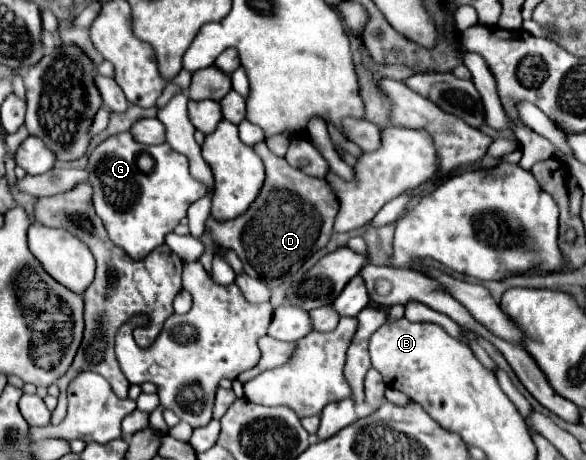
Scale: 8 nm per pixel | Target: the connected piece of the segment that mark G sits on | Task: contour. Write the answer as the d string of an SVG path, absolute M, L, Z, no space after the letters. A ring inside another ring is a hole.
M131 132L111 136L103 144L93 148L89 152L87 172L89 184L93 186L93 204L97 216L103 220L107 232L111 234L111 240L135 260L143 260L153 248L163 244L165 236L173 232L181 218L187 216L187 208L207 194L207 186L191 176L189 160L183 154L171 150L169 144L159 146L141 144L131 136Z

